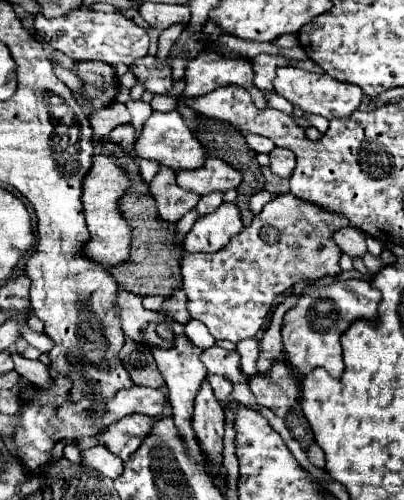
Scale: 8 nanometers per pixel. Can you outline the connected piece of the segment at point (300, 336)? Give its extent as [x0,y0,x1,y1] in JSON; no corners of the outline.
[281,278,381,376]

